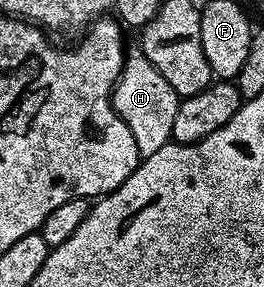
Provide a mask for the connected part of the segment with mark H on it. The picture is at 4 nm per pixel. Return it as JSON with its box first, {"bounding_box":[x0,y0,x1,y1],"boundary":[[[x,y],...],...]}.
{"bounding_box":[114,49,180,157],"boundary":[[[134,49],[127,54],[126,64],[122,66],[122,75],[114,86],[114,108],[120,118],[134,131],[136,149],[139,156],[145,157],[156,153],[165,143],[171,142],[172,121],[176,117],[176,107],[180,97],[174,93],[172,85],[164,81],[156,65],[148,61],[141,49]]]}

